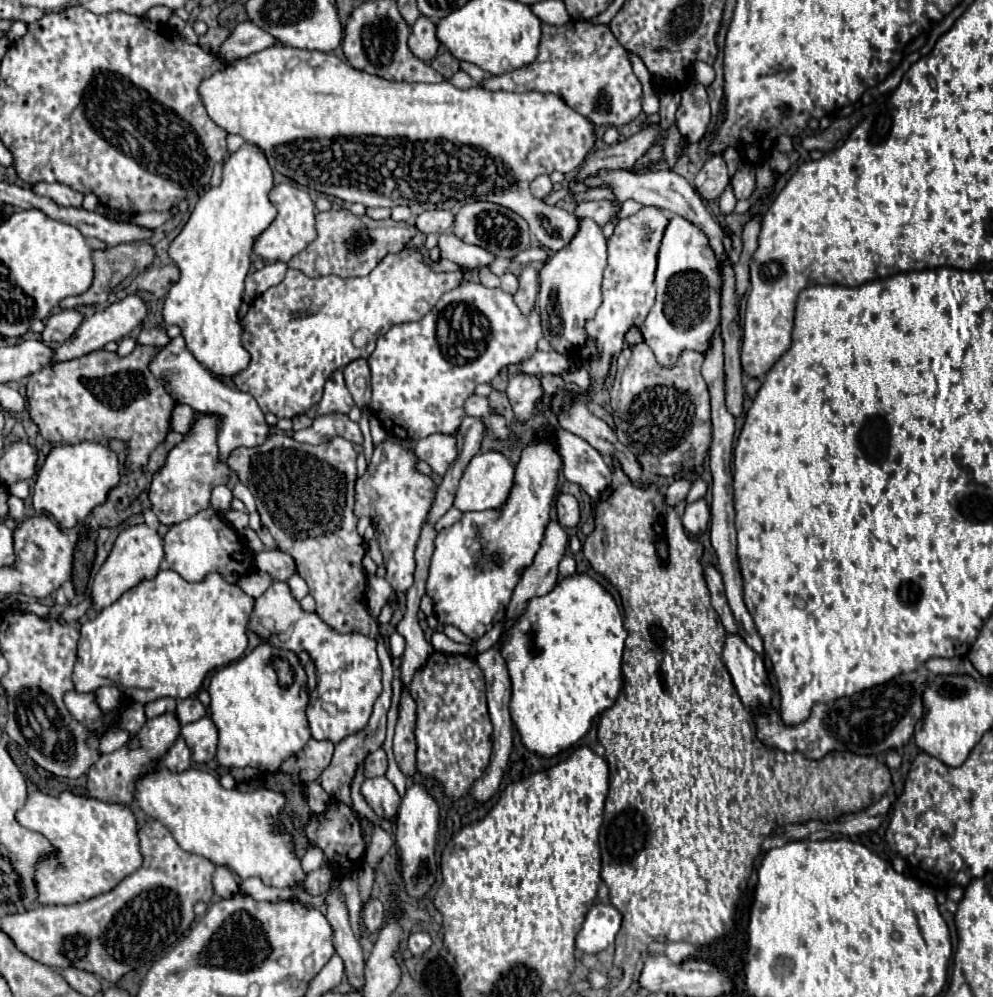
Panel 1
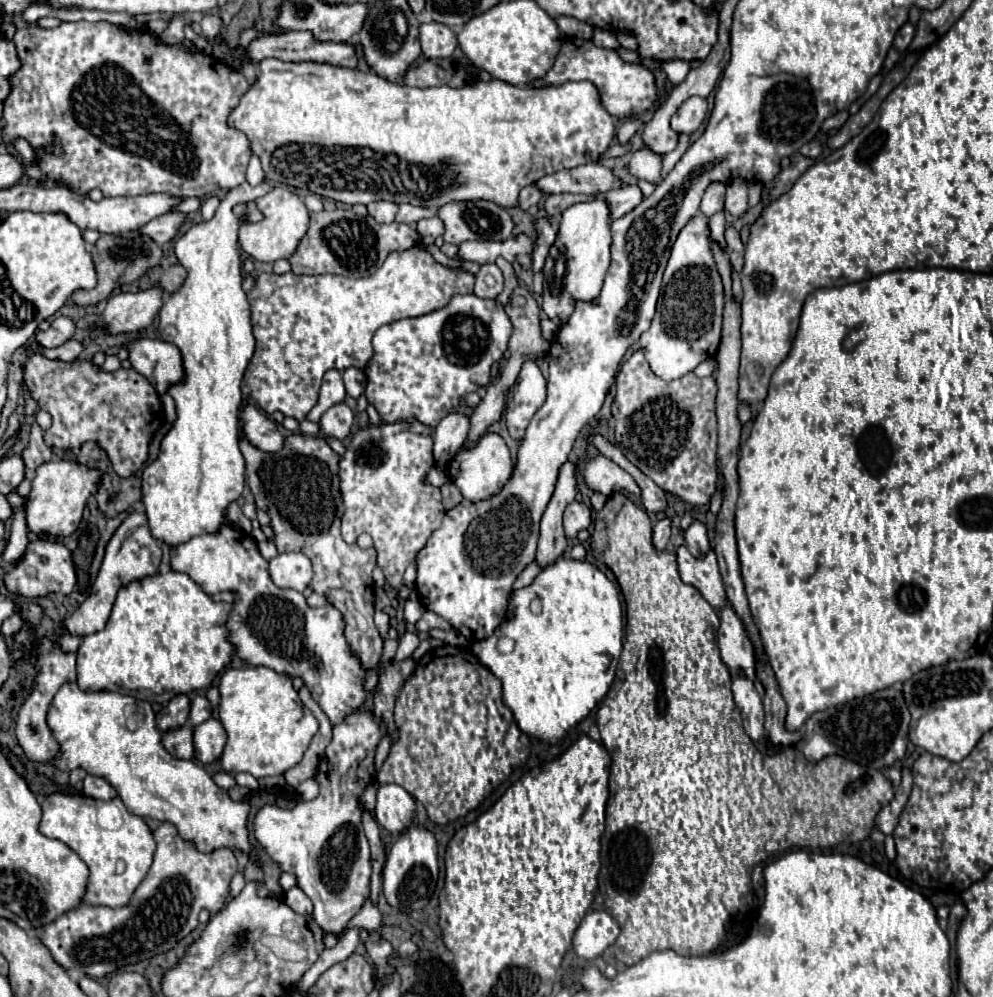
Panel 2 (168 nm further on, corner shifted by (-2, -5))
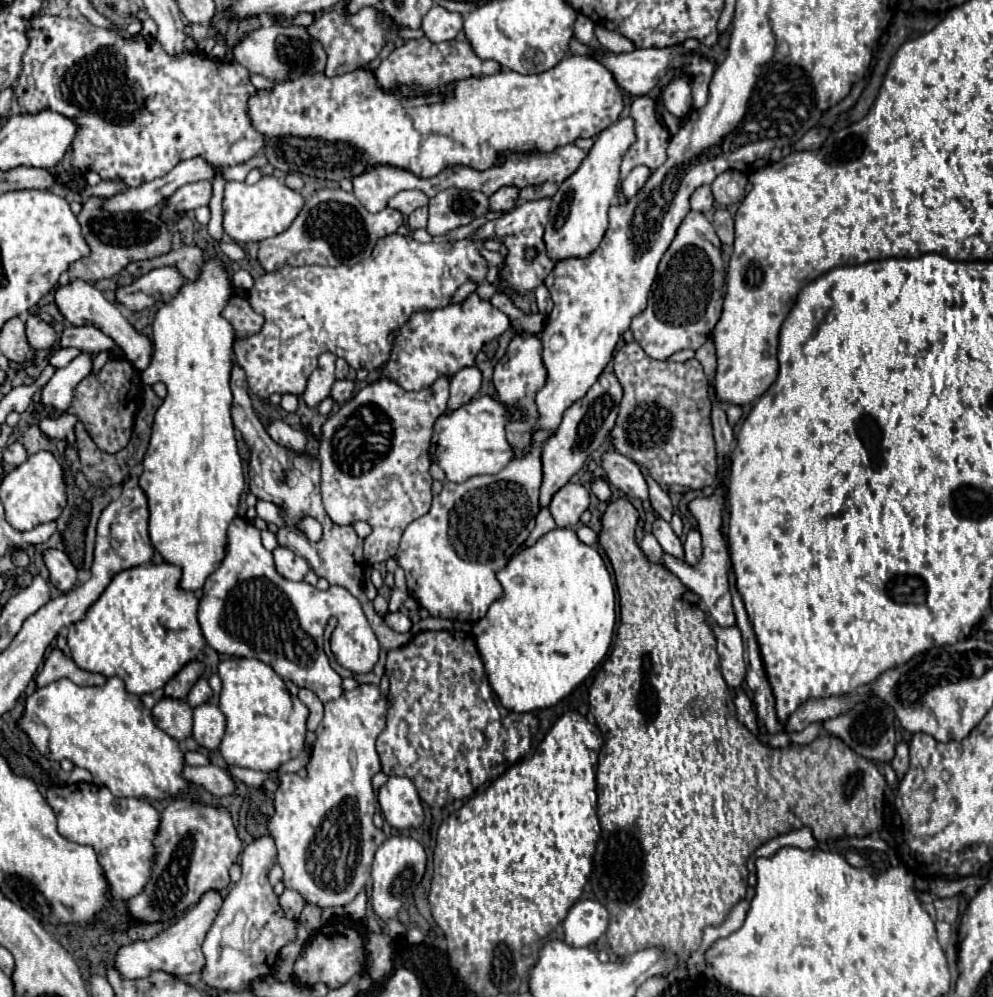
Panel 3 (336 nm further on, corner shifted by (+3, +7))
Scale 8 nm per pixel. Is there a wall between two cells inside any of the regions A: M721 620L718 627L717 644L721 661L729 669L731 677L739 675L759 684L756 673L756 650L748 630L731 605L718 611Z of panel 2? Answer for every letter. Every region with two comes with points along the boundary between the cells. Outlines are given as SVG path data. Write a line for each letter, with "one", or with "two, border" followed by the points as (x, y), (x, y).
A: one

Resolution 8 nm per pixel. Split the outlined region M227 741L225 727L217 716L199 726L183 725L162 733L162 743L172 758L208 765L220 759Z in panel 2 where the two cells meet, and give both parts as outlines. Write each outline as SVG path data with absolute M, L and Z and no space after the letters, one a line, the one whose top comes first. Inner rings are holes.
M213 715L199 726L192 727L192 731L195 761L202 766L220 759L227 741L227 735L225 727L217 716Z
M183 725L171 729L169 732L162 733L162 743L165 750L167 750L167 753L171 754L172 758L179 760L195 760L192 727Z

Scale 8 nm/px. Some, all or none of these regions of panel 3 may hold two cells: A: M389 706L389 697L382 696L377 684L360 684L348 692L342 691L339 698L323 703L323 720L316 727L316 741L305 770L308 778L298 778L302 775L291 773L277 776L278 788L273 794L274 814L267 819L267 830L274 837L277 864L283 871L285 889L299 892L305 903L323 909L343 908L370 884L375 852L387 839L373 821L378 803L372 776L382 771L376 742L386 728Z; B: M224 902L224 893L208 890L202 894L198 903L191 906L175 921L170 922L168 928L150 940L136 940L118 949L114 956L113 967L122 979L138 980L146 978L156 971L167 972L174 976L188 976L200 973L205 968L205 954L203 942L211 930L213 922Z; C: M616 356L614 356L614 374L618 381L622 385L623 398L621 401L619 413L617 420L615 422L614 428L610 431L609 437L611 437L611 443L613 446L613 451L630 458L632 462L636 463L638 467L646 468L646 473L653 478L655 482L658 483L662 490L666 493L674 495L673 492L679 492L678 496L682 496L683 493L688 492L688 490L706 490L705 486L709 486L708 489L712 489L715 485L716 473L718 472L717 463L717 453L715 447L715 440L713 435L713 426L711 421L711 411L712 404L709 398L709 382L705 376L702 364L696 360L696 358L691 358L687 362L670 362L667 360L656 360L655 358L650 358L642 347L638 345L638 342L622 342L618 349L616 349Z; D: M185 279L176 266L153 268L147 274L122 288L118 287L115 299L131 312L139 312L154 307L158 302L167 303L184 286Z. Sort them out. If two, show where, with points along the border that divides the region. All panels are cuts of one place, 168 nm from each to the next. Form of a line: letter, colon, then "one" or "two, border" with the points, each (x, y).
A: one
B: one
C: one
D: one

